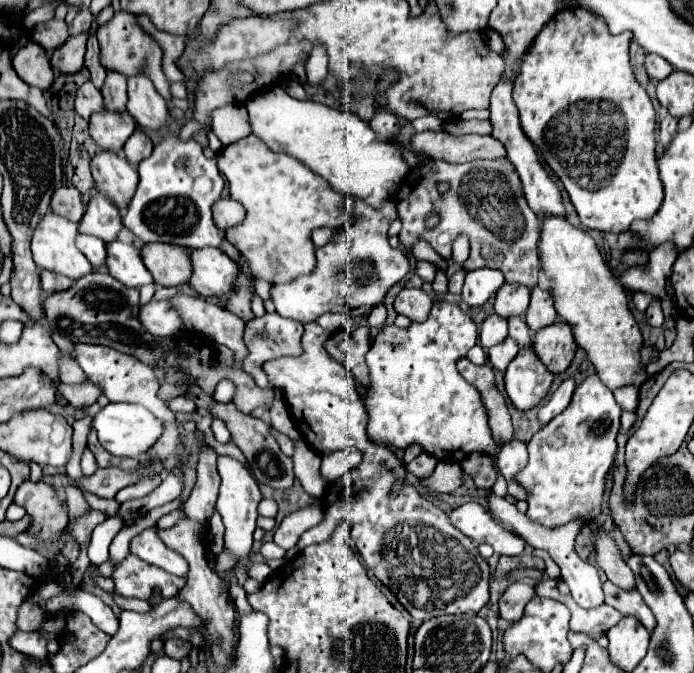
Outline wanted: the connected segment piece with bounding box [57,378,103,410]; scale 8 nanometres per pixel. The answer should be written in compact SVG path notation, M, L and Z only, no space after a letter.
M87 378L81 382L81 384L61 384L59 390L57 390L65 400L69 400L69 404L75 408L75 410L85 410L89 408L91 404L97 402L97 398L103 394L103 390L89 382Z

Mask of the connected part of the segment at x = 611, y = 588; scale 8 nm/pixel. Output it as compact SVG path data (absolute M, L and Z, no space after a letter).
M609 581L603 584L602 589L605 596L605 604L613 606L613 608L619 610L621 614L637 616L639 622L641 622L649 632L653 632L653 628L655 628L655 624L657 624L657 622L655 622L655 616L653 616L653 612L649 610L649 606L641 600L641 594L639 594L637 590L633 590L633 592L621 592L621 588Z

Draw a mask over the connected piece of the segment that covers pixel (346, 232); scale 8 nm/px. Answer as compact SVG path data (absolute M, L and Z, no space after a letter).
M355 200L353 222L339 228L333 240L317 248L315 270L309 276L299 276L293 282L271 288L271 298L279 314L299 322L301 318L305 318L305 322L313 322L325 312L345 312L349 318L369 314L377 304L383 302L387 290L409 270L407 256L401 250L389 246L387 230L395 218L395 202L385 204L381 212L373 212L373 208L361 204L361 200Z

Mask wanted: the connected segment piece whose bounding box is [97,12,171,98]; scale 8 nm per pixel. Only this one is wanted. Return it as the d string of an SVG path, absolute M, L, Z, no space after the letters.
M117 12L109 24L105 24L97 30L97 40L99 40L99 48L101 48L99 60L107 70L113 70L113 72L119 72L125 76L133 76L139 70L147 72L151 76L157 92L163 98L171 98L169 82L161 70L161 48L145 30L141 30L135 24L135 16L131 16L127 12Z

